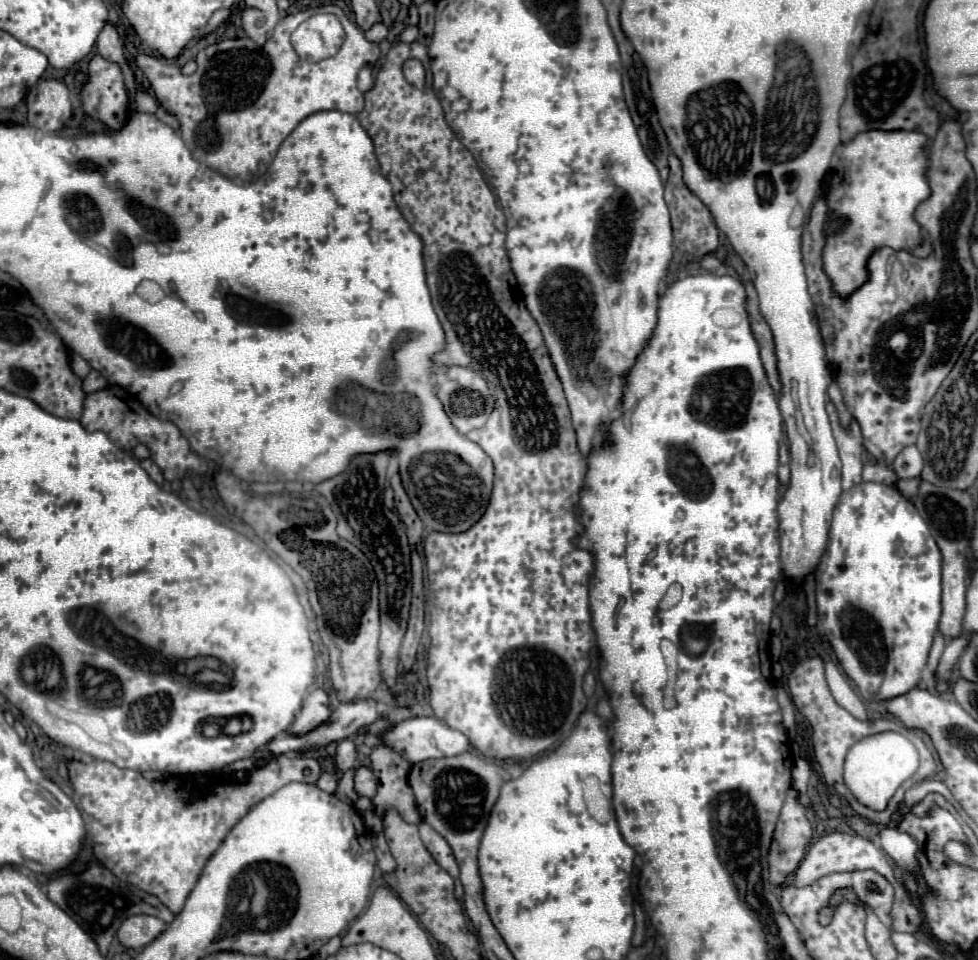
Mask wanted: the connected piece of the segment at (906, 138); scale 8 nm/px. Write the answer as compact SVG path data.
M871 129L871 133L859 133L859 137L853 137L851 141L839 145L837 155L845 163L845 175L837 185L829 187L825 199L829 211L833 211L829 219L835 221L843 217L845 225L843 229L835 229L835 233L825 233L823 247L823 271L827 273L827 277L831 277L831 285L835 285L835 293L839 293L839 297L847 297L851 289L859 289L859 285L867 281L867 257L871 257L875 249L891 247L895 251L911 251L913 247L923 243L923 229L915 221L913 213L917 205L931 195L931 189L927 185L927 169L931 165L925 153L927 139L929 137L925 133L915 131L897 129L891 133L879 133L879 129Z

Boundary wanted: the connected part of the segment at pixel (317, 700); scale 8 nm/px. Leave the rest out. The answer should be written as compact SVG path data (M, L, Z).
M313 689L307 697L305 697L305 703L291 727L291 733L295 735L305 735L313 729L317 729L321 723L325 723L331 715L331 709L329 709L329 697L323 689Z

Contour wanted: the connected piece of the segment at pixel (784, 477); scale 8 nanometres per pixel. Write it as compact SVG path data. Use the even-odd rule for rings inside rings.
M781 445L781 463L779 463L779 481L783 485L789 483L789 447Z

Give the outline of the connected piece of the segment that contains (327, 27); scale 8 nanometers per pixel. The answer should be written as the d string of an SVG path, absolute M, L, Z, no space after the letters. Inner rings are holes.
M319 13L303 21L291 35L297 55L305 61L321 61L329 57L329 39L341 37L343 25L337 15Z

